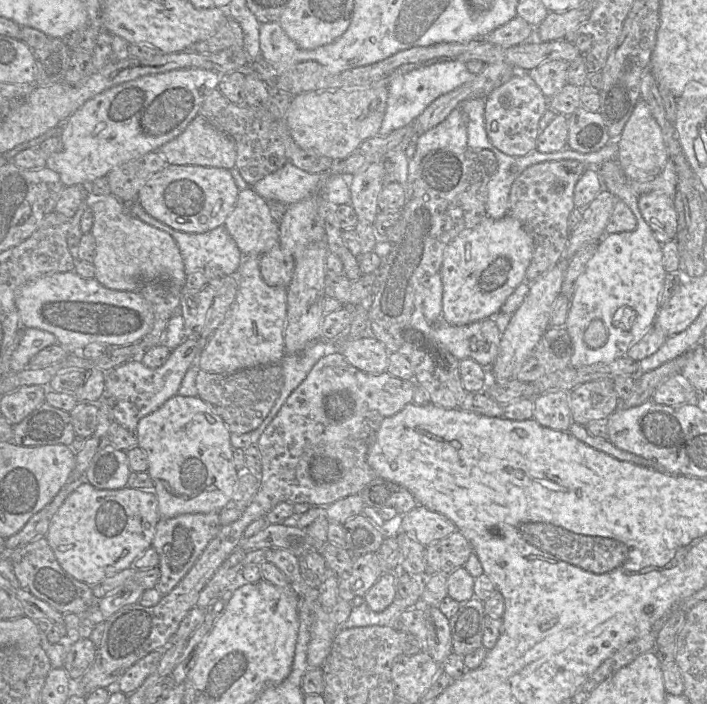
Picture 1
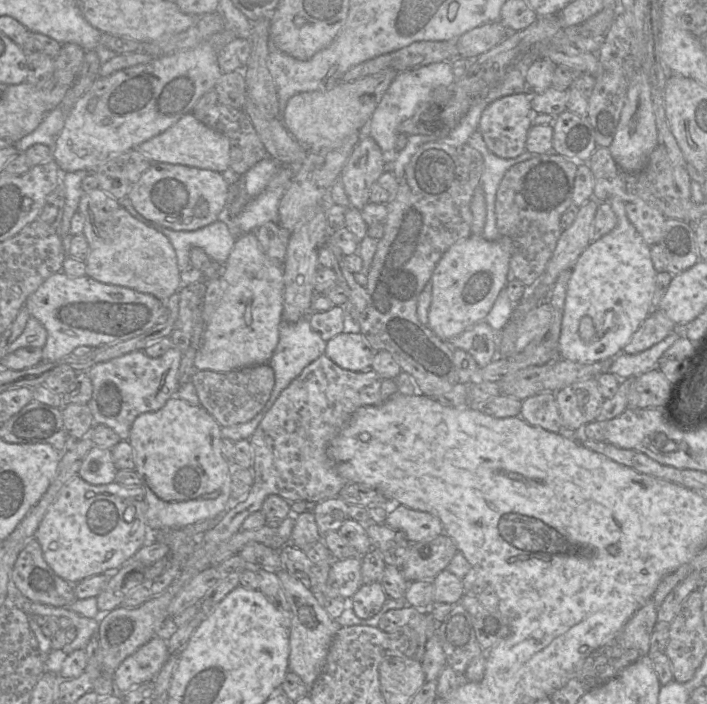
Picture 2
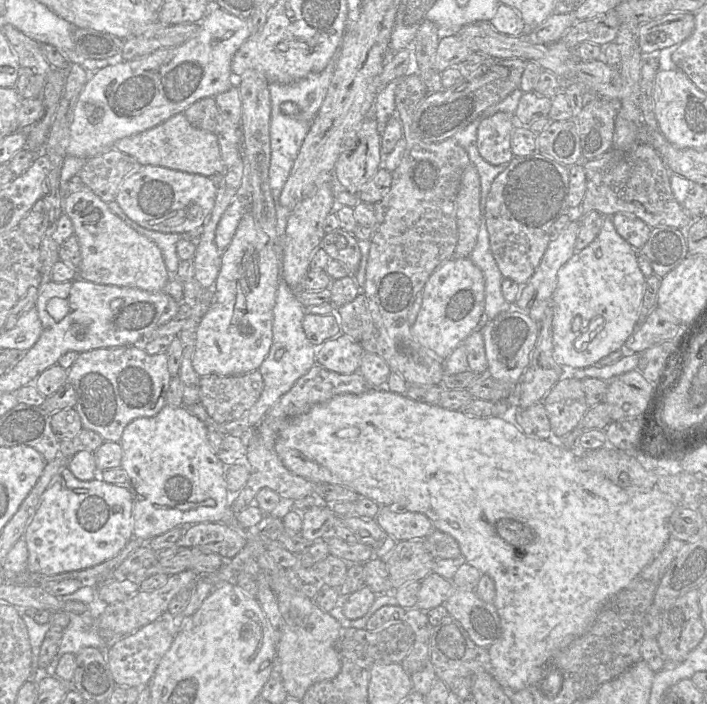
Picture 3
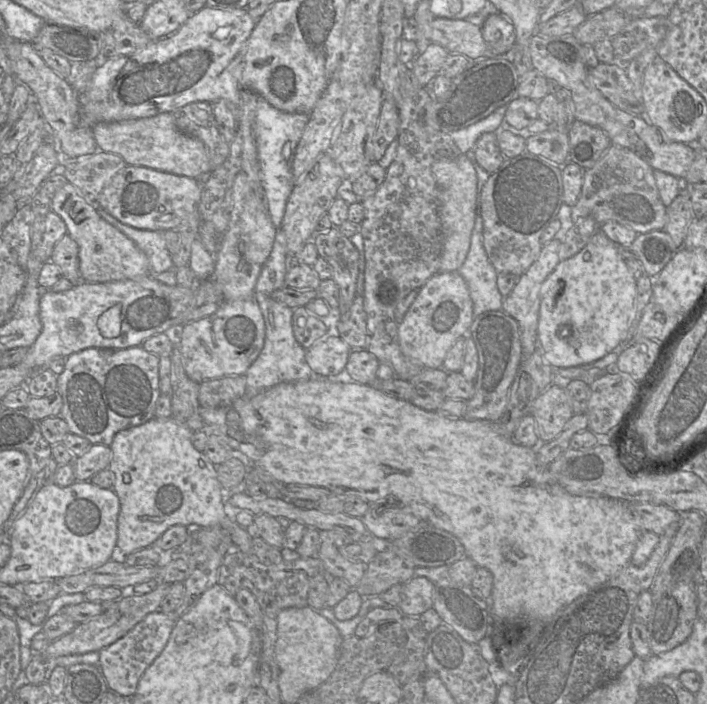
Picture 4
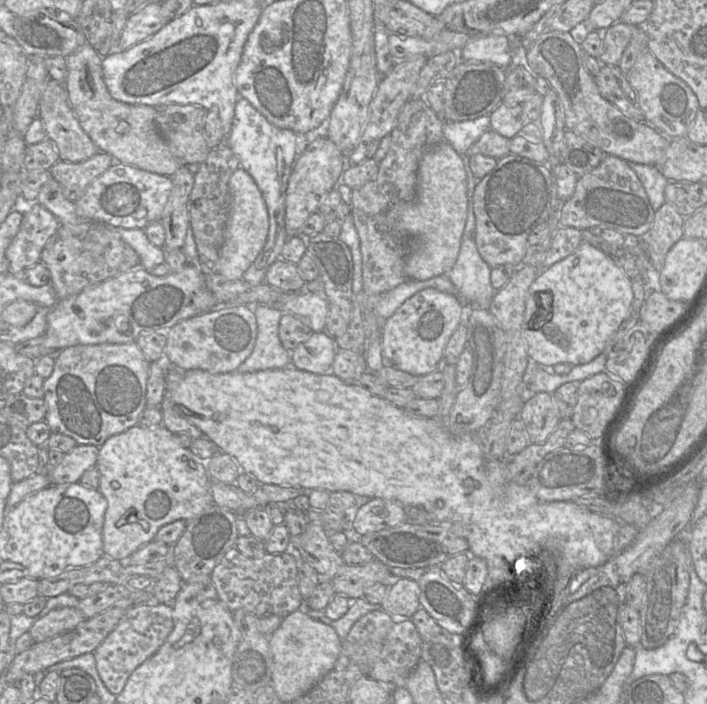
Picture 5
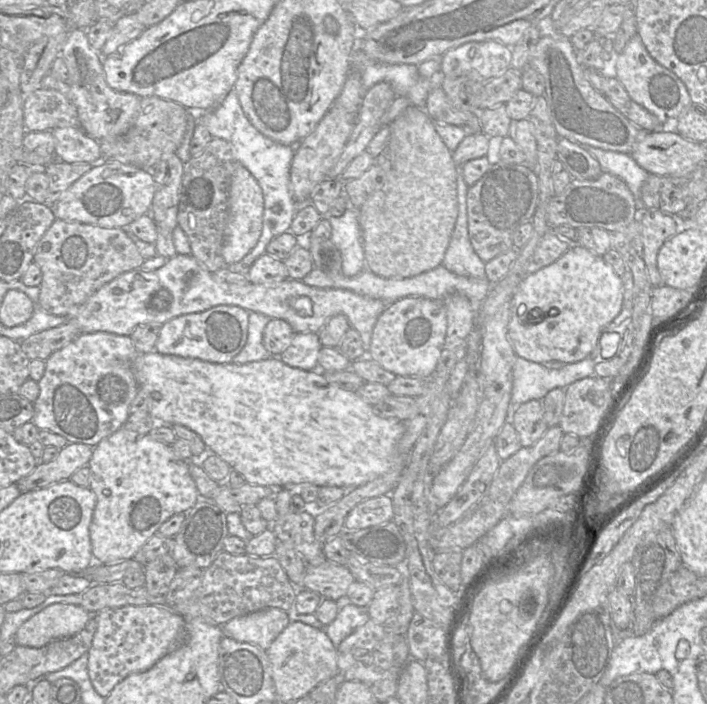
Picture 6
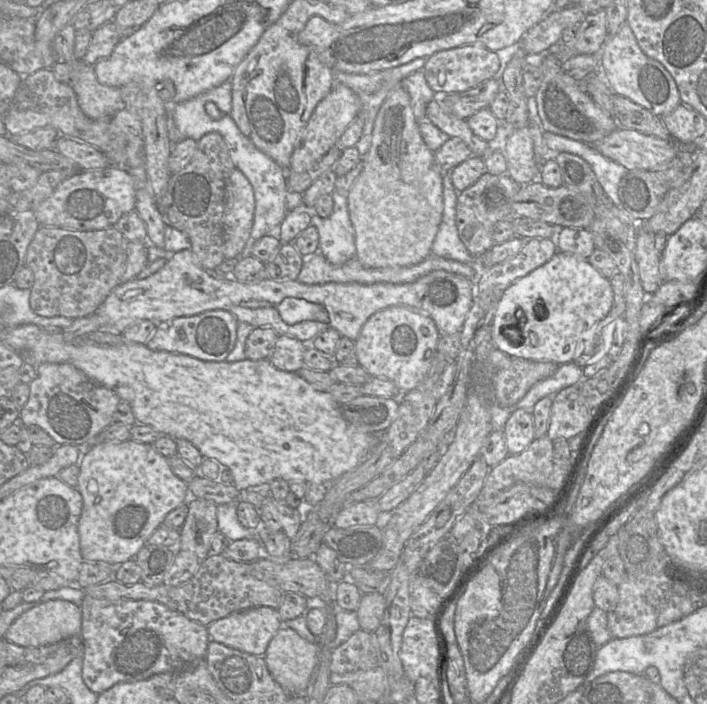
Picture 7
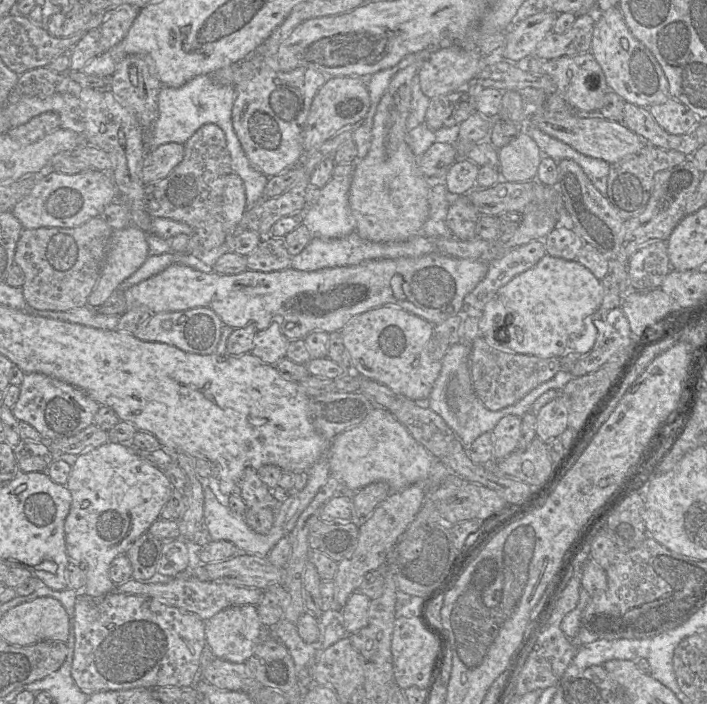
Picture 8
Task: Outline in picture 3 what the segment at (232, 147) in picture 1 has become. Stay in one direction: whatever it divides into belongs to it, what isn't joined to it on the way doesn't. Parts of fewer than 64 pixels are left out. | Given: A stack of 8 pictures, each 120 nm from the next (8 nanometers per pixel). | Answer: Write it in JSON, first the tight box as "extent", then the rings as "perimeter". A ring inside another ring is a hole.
{"extent":[113,112,226,178],"perimeter":[[[183,112],[155,127],[119,139],[113,148],[134,157],[142,166],[162,166],[212,178],[226,171],[216,135],[193,126]]]}

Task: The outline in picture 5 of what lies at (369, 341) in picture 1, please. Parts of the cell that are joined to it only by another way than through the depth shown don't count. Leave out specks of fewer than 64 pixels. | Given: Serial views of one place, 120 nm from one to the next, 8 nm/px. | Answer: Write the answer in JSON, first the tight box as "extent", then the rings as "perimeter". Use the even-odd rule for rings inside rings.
{"extent":[289,331,339,374],"perimeter":[[[323,331],[312,332],[306,341],[297,345],[290,352],[291,362],[289,366],[315,374],[334,374],[331,365],[337,349],[339,348],[335,344],[334,337],[331,337]]]}

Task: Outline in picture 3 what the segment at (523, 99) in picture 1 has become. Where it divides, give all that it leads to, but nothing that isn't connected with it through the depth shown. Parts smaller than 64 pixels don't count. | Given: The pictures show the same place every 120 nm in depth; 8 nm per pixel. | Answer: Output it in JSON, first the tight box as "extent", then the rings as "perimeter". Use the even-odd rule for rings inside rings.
{"extent":[475,112,516,165],"perimeter":[[[497,112],[481,121],[475,144],[484,160],[492,165],[501,165],[514,158],[511,135],[516,124],[514,114],[506,112]]]}

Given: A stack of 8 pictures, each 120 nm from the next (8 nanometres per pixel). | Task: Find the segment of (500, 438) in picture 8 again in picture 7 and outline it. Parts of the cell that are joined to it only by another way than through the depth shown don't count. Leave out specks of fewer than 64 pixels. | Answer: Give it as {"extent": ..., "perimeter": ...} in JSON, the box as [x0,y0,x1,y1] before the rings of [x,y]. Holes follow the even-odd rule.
{"extent":[503,409,534,455],"perimeter":[[[517,409],[508,418],[503,428],[510,455],[524,451],[534,440],[532,409]]]}

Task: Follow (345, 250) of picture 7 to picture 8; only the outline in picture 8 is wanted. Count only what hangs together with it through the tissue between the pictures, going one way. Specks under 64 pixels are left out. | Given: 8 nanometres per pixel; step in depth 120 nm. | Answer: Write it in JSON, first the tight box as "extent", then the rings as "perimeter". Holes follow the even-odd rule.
{"extent":[303,177,355,239],"perimeter":[[[332,177],[321,188],[317,204],[306,208],[303,223],[312,238],[337,239],[355,231],[355,220],[349,205],[351,178]]]}

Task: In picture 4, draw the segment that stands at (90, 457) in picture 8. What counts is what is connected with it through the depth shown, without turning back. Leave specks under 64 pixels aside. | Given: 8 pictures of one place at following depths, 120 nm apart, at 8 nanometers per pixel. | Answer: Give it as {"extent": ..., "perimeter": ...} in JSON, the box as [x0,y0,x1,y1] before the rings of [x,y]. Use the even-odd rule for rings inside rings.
{"extent":[108,416,253,557],"perimeter":[[[172,416],[153,417],[115,434],[109,446],[113,457],[108,469],[115,474],[112,489],[120,501],[116,547],[126,557],[153,545],[168,528],[177,524],[189,529],[221,527],[230,534],[238,550],[253,554],[253,538],[226,514],[216,467],[193,446],[192,435],[192,430]]]}

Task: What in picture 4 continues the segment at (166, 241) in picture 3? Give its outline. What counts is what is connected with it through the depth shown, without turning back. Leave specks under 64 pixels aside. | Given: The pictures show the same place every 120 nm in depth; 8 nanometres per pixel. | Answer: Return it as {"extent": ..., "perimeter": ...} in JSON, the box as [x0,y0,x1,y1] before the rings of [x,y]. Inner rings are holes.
{"extent":[97,207,173,275],"perimeter":[[[101,207],[97,210],[99,215],[105,221],[127,236],[142,252],[146,254],[150,262],[152,275],[173,270],[172,255],[166,248],[162,232],[136,229],[121,223]]]}

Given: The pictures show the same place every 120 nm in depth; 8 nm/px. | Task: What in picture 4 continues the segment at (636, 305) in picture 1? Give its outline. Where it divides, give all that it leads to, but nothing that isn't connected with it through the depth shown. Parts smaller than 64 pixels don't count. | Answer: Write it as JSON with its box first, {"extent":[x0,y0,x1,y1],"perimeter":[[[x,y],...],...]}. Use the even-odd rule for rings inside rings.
{"extent":[537,229,636,368],"perimeter":[[[599,229],[577,254],[568,259],[561,260],[559,264],[555,267],[553,272],[542,283],[542,286],[540,288],[540,308],[537,333],[539,348],[543,354],[544,360],[552,367],[566,368],[589,364],[603,358],[612,351],[618,351],[635,316],[636,295],[636,278],[629,271],[628,267],[626,266],[625,260],[618,253],[615,247],[615,242],[611,241]]]}

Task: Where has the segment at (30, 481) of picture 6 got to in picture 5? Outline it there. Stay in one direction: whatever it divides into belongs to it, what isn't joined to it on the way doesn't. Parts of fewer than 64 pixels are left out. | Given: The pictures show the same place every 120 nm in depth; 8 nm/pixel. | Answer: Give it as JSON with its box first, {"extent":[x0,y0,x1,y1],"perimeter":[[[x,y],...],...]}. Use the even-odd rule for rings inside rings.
{"extent":[38,444,99,485],"perimeter":[[[78,444],[59,464],[41,468],[38,473],[46,473],[52,485],[79,482],[85,471],[96,466],[98,452],[99,447]]]}

